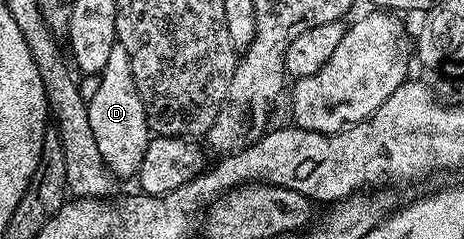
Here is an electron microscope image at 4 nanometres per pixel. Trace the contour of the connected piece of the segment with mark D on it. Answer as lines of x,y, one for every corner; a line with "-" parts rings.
116,43
113,51
109,51
109,63
105,63
99,77
98,90
94,92
93,99
87,102
89,127
93,127
93,139
97,139
97,151
101,151
103,164
116,178
134,178
145,155
149,130
145,107
141,103
141,95
137,95
125,47

